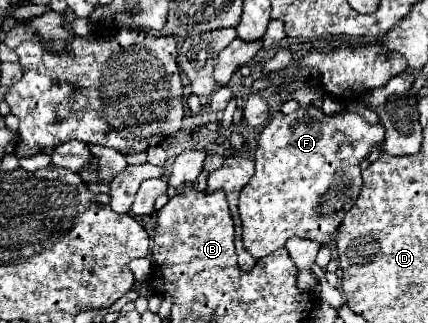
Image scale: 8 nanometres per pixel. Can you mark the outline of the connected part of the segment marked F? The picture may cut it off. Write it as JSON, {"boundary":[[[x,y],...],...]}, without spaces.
{"boundary":[[[300,107],[290,115],[276,111],[260,133],[256,149],[256,173],[242,189],[238,201],[246,251],[250,251],[250,255],[254,255],[256,259],[266,257],[274,249],[282,247],[284,241],[292,235],[306,237],[322,245],[328,243],[334,231],[340,227],[340,221],[354,207],[360,195],[363,184],[360,164],[370,155],[370,147],[378,147],[382,145],[382,141],[382,125],[370,125],[366,119],[352,111],[336,115],[326,115],[322,109],[316,107]]]}

